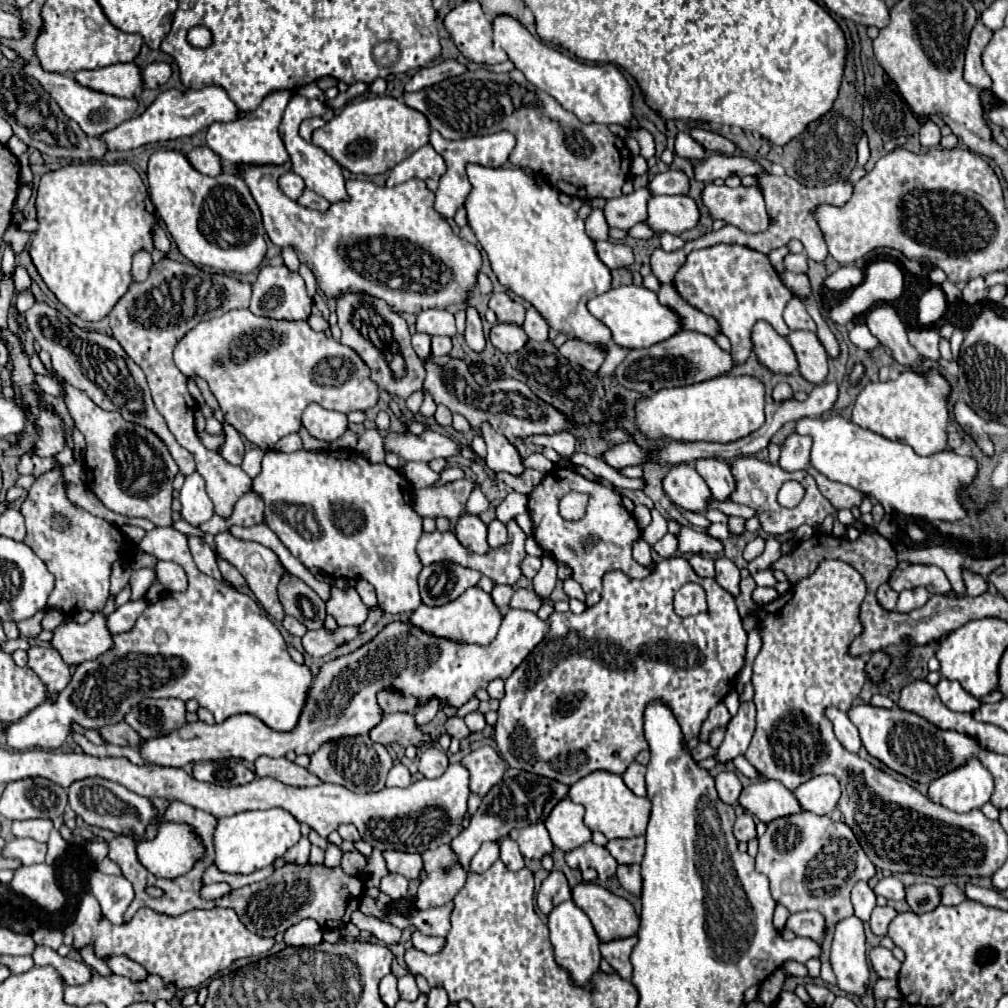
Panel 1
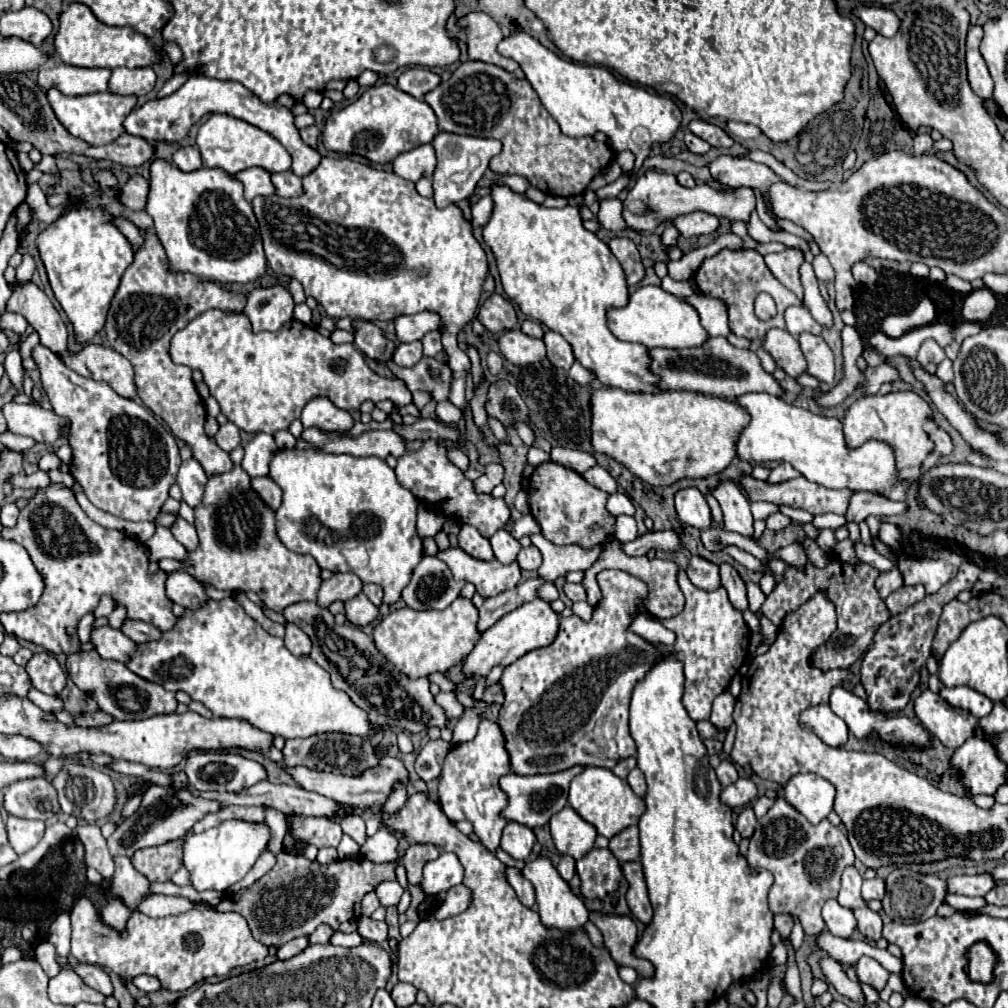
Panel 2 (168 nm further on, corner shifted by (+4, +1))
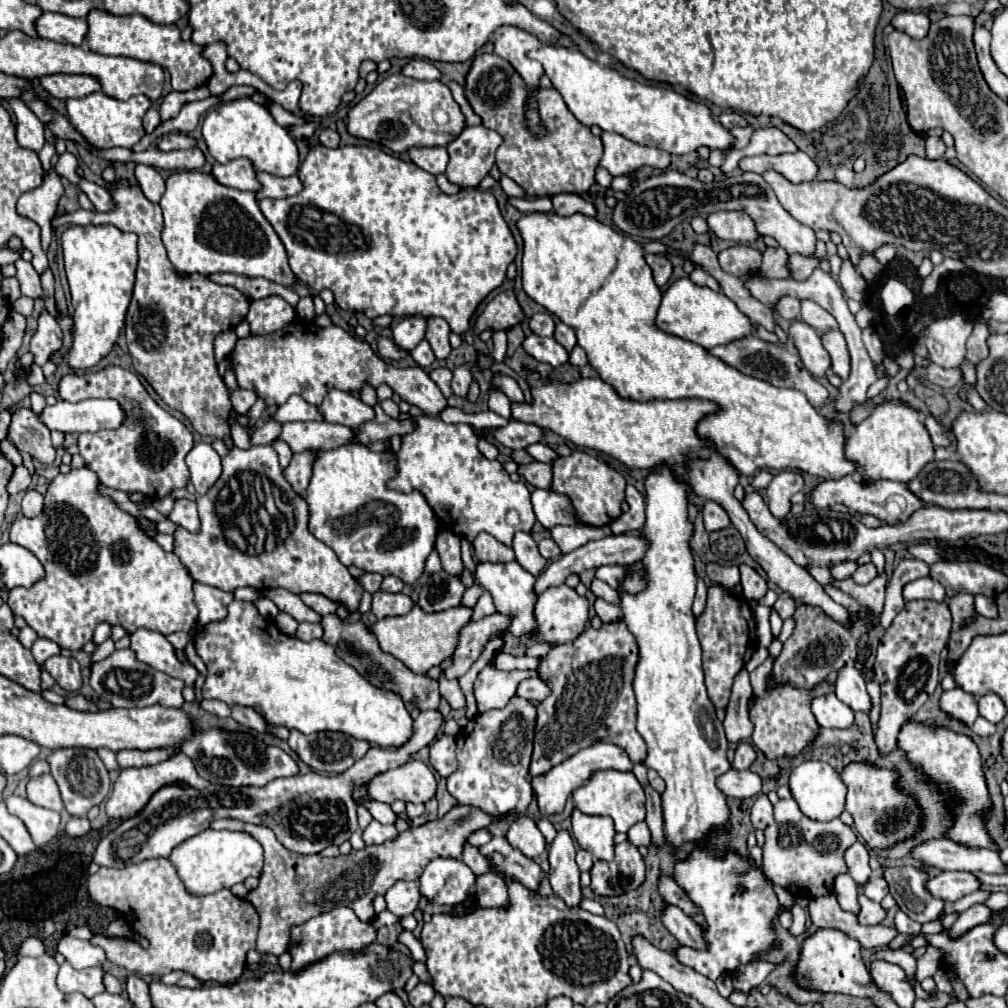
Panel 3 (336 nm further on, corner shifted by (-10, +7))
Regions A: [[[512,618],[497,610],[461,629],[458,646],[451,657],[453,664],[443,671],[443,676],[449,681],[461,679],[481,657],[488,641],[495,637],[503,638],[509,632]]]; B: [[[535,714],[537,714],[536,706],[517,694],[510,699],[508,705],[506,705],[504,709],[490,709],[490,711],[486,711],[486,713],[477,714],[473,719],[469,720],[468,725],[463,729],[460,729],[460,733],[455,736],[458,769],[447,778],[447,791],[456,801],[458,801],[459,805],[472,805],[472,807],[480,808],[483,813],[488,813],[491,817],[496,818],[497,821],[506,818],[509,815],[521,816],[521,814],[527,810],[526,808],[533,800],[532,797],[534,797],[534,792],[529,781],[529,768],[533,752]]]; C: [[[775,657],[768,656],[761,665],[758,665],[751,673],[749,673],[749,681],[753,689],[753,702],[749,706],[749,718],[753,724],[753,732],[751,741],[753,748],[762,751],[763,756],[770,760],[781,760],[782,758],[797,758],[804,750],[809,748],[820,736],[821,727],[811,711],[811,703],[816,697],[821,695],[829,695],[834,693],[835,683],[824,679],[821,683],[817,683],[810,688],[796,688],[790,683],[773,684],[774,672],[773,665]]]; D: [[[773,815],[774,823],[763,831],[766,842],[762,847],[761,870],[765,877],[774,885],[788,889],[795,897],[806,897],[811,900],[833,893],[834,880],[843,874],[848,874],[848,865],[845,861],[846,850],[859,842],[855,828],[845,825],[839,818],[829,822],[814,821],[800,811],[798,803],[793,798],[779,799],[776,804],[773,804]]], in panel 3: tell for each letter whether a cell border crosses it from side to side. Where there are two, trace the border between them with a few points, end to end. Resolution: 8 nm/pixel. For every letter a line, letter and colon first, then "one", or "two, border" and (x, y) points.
A: one
B: one
C: one
D: one

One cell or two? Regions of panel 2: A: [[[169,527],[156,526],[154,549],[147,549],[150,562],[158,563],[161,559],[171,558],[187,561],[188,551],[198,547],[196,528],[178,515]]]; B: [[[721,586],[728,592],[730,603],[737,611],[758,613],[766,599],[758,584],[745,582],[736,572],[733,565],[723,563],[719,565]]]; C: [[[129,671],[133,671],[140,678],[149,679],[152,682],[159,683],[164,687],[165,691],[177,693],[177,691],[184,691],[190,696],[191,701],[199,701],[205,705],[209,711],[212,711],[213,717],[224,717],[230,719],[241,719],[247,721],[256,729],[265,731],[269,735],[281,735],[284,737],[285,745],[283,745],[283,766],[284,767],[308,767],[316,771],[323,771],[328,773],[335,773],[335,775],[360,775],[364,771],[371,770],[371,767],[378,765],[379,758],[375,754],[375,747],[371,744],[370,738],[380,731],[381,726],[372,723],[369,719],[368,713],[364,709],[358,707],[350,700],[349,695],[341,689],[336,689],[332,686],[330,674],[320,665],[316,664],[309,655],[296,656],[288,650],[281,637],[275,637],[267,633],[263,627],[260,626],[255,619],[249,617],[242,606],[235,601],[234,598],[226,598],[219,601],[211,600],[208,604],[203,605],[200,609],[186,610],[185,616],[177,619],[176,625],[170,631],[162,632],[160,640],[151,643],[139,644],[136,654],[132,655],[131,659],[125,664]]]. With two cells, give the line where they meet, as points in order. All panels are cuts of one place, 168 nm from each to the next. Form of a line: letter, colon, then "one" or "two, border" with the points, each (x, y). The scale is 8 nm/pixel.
A: two, border (169, 527), (171, 534), (188, 550)
B: two, border (746, 582), (745, 589), (749, 609)
C: two, border (369, 739), (344, 732), (324, 732), (285, 740)

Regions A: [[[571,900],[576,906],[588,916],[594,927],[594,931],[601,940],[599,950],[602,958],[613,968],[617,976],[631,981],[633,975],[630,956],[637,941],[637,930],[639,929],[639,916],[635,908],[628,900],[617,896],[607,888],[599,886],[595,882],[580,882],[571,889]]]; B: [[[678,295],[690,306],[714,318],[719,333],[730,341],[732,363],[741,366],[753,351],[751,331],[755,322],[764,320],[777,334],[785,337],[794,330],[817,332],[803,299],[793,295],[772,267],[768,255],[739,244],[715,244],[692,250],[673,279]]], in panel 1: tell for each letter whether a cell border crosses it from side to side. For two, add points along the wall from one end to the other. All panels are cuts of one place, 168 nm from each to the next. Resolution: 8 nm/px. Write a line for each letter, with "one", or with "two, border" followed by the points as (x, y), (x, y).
A: two, border (636, 933), (618, 938), (601, 941)
B: two, border (793, 295), (787, 301), (782, 311), (782, 319), (791, 330)

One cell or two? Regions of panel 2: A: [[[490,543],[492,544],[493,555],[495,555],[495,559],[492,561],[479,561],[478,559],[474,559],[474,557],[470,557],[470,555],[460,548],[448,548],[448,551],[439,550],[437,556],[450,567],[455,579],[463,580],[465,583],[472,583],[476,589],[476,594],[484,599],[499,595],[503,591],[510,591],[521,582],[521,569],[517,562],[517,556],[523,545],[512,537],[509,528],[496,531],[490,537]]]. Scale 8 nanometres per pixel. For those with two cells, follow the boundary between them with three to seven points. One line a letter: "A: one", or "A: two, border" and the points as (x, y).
A: two, border (495, 558), (505, 564), (516, 562)

